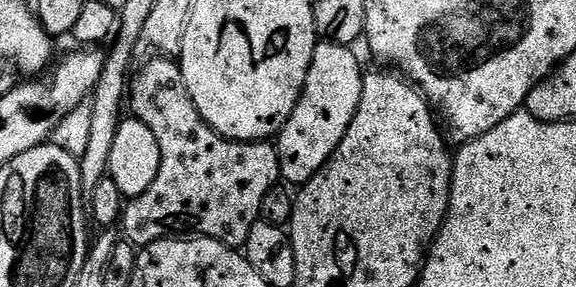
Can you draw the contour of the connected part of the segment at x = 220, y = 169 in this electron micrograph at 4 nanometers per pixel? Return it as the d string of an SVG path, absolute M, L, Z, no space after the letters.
M173 58L153 59L157 60L149 60L141 69L136 69L127 88L127 104L133 107L132 115L136 120L148 126L151 134L155 134L159 141L159 174L155 174L155 182L151 182L146 192L132 197L126 203L119 221L120 231L123 236L125 231L124 239L138 249L174 234L206 236L226 244L228 248L244 249L247 234L251 234L251 226L261 218L261 207L267 190L278 187L281 180L276 147L269 142L227 140L219 135L199 114L183 82L180 63Z

